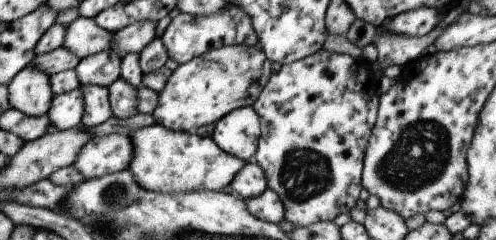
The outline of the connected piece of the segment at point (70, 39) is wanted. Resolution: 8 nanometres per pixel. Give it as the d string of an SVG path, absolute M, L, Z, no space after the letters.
M77 17L66 26L61 47L82 59L101 51L109 51L113 46L109 31L99 28L92 18Z

